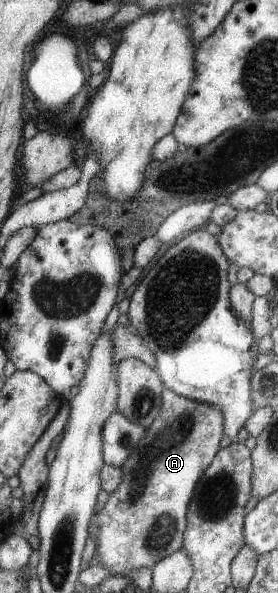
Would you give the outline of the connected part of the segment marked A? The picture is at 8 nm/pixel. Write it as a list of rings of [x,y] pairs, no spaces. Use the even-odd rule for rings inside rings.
[[[164,385],[160,403],[158,415],[144,431],[136,449],[132,449],[128,459],[122,463],[122,467],[119,467],[122,477],[118,487],[112,493],[108,493],[108,499],[104,501],[100,513],[97,514],[96,553],[100,559],[99,563],[102,563],[106,571],[114,577],[124,577],[142,567],[151,568],[160,559],[181,548],[188,501],[194,493],[200,475],[204,473],[204,469],[210,465],[210,461],[219,450],[218,441],[224,434],[222,413],[214,405],[180,397],[170,392]]]

